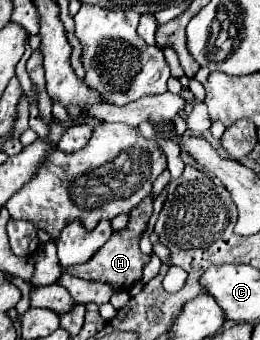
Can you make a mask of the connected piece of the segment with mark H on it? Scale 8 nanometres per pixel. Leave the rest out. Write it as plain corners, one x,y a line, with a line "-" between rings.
149,195
145,201
141,201
141,205
137,205
137,209
133,209
133,213
129,213
127,227
121,229
121,231
115,231
113,237
109,237
109,241
89,261
85,261
81,265
73,265
73,269
63,269
63,273
75,275
75,277
85,279
85,281
107,283
107,285
111,285
111,287
115,287
119,291
127,291
135,281
141,279
141,271
151,259
151,255
141,253
139,241
141,241
141,235
147,231
149,219
153,215
153,199
155,197

